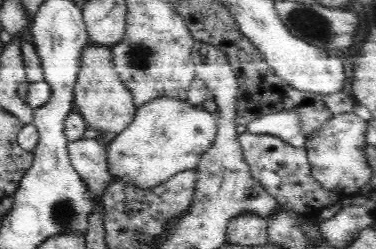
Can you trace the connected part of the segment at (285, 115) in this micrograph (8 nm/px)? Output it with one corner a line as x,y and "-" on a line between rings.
294,110
255,118
251,123
247,123
247,131
254,134
274,135
289,145
299,147
304,147
308,138
301,132
301,115

